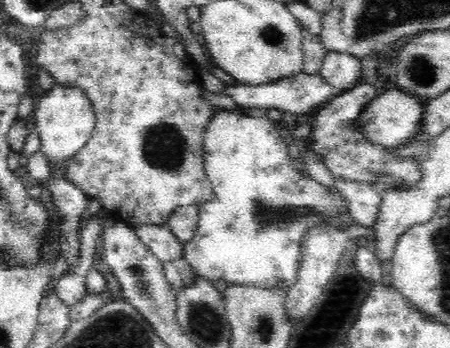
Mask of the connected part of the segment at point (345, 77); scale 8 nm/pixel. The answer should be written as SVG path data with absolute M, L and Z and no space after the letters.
M327 51L319 73L332 87L341 92L362 77L362 66L360 60L350 53Z

